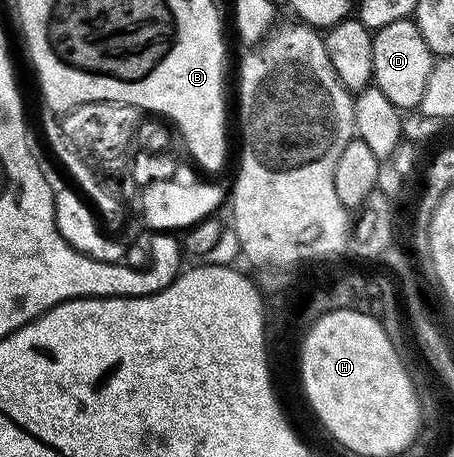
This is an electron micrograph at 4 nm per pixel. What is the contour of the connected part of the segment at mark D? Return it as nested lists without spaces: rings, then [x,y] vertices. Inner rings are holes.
[[[414,19],[389,22],[373,36],[373,84],[400,110],[415,110],[420,107],[433,65],[433,53],[425,46],[421,30]]]

